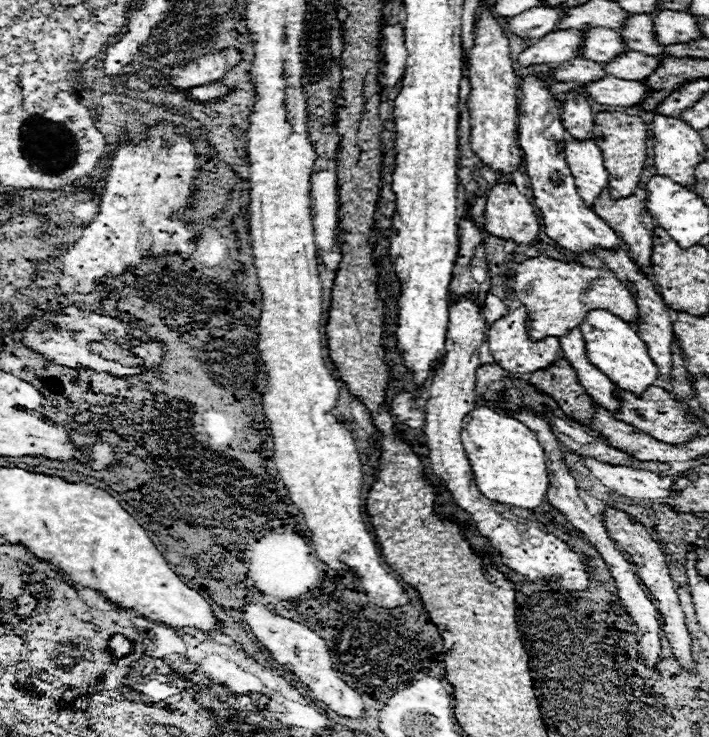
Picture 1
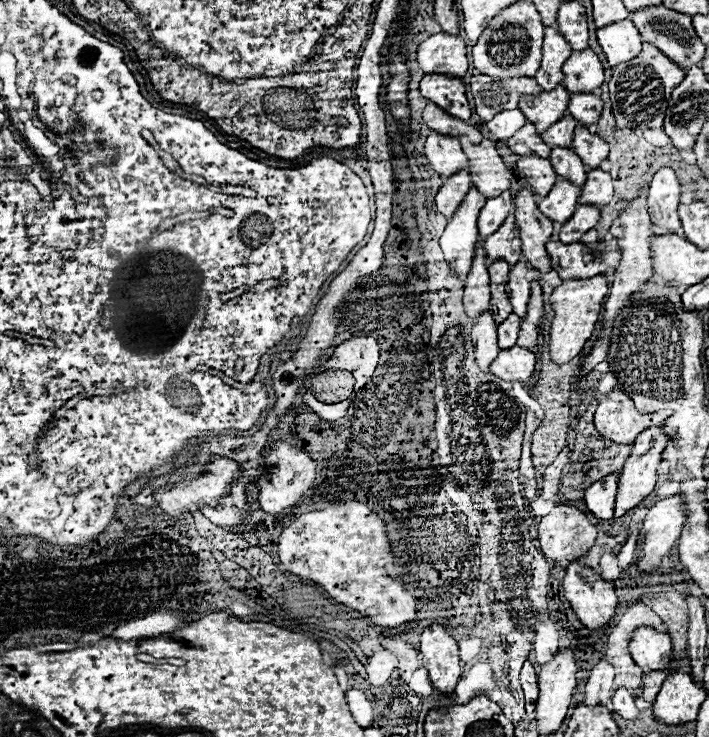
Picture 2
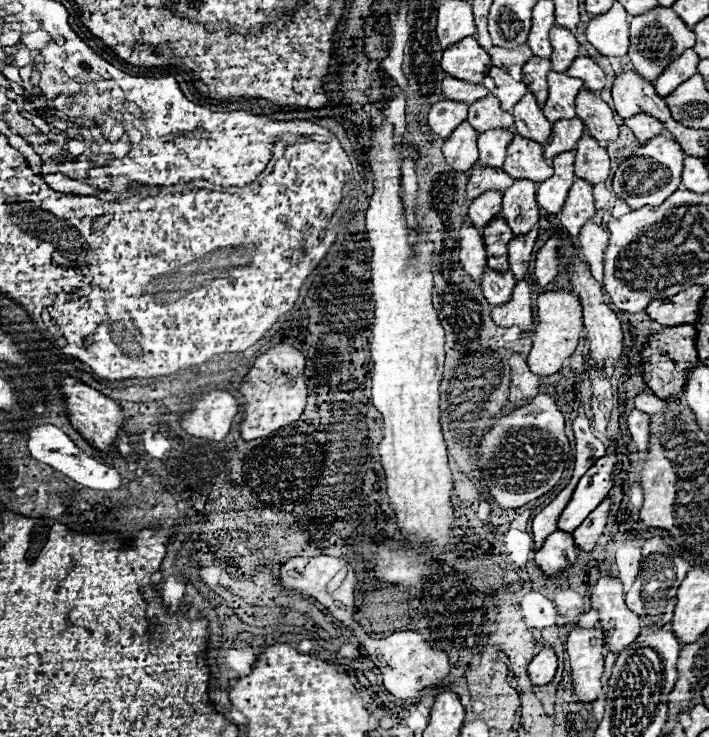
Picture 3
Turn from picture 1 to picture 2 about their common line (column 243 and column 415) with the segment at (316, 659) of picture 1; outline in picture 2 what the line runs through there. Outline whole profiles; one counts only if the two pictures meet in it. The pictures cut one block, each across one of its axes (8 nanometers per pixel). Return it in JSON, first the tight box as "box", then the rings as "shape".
{"box":[278,502,416,628],"shape":[[[362,502],[302,514],[280,534],[278,554],[288,572],[324,586],[336,602],[370,616],[380,626],[394,628],[416,620],[414,598],[404,588],[404,568],[390,548],[384,522]]]}

